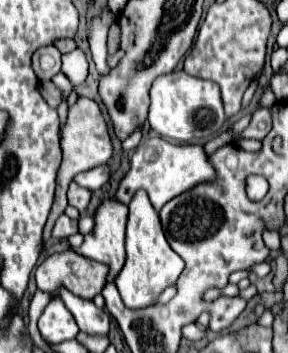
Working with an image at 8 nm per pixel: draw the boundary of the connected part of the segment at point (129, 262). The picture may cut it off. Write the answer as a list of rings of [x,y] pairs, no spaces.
[[[136,192],[136,198],[130,202],[128,224],[126,224],[126,264],[116,276],[114,284],[124,298],[126,306],[132,310],[154,306],[164,288],[176,284],[178,276],[184,270],[184,260],[170,248],[164,238],[158,212],[152,208],[146,192]]]

